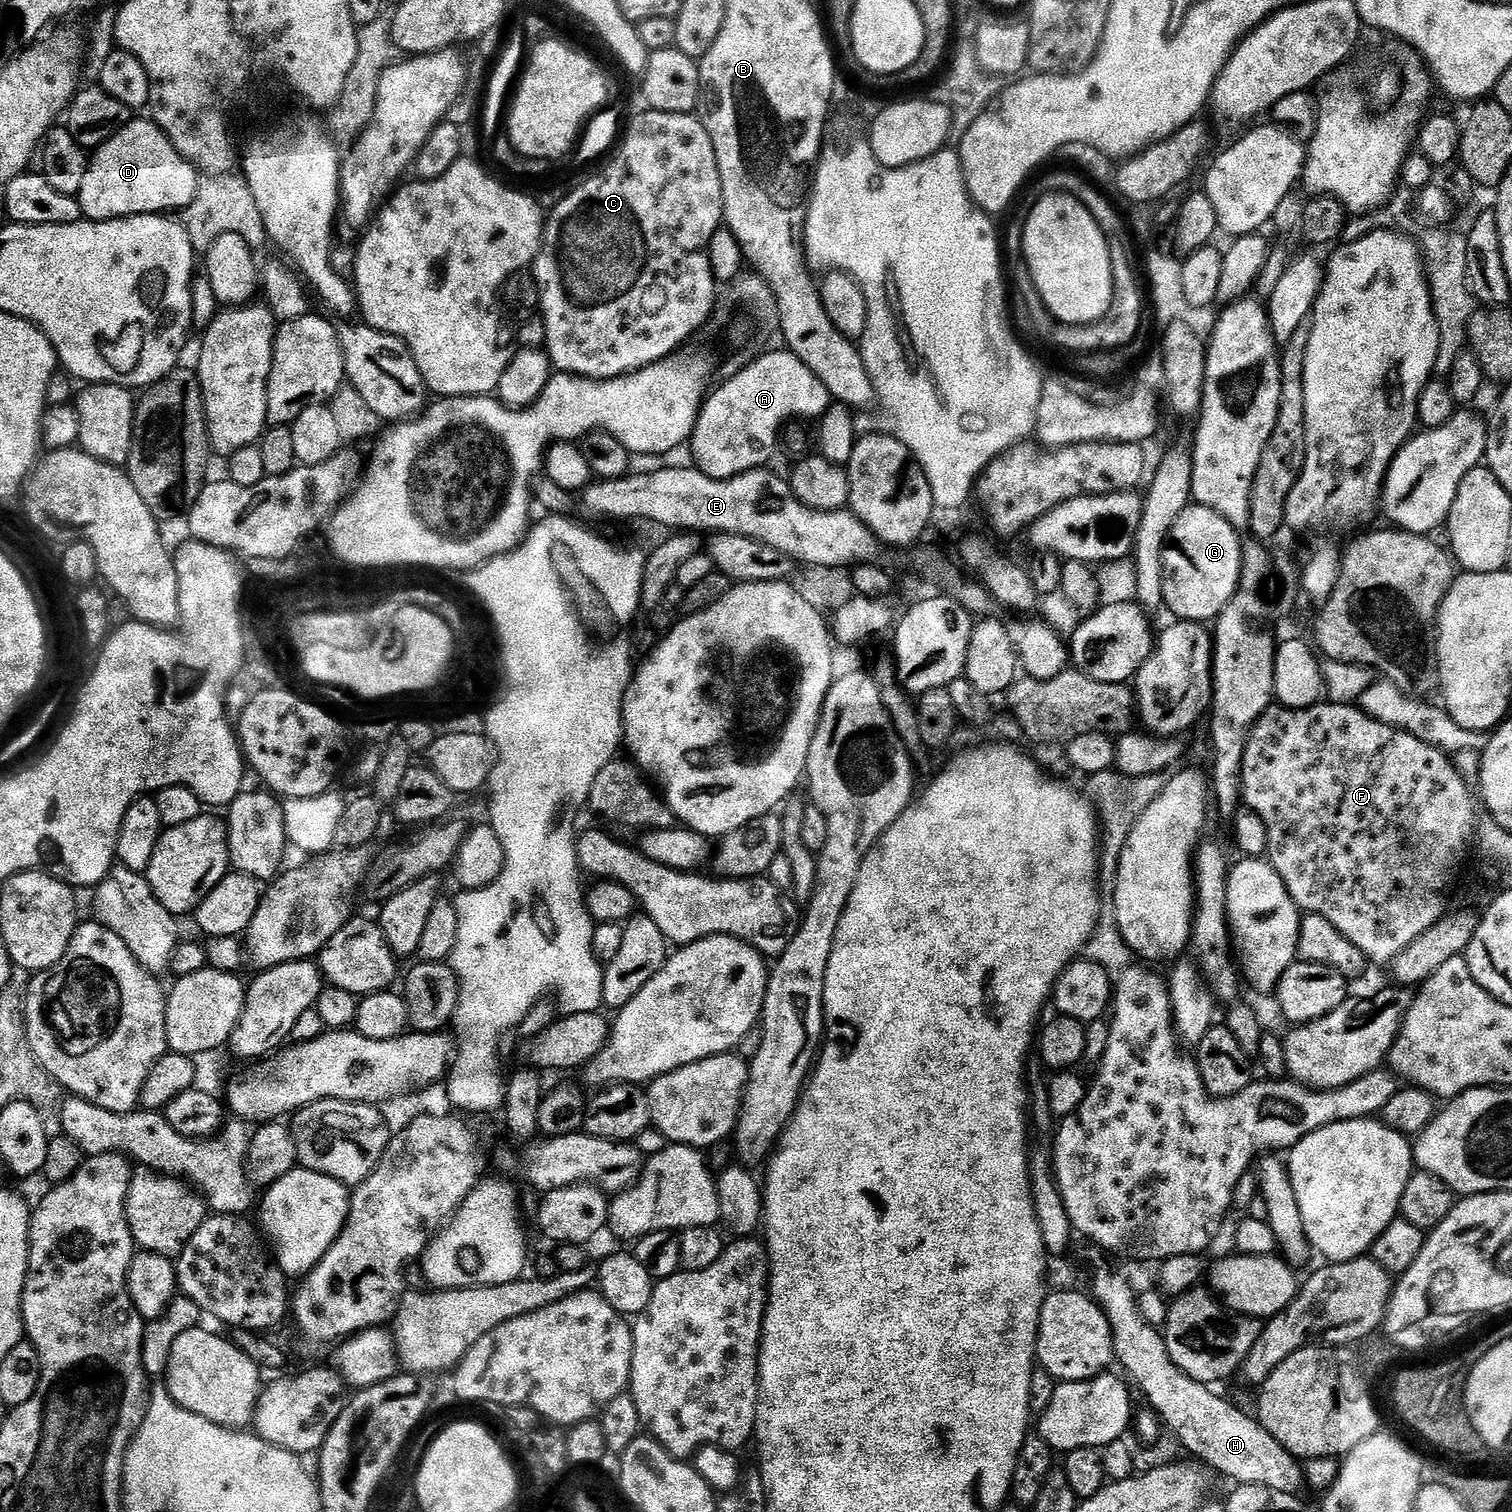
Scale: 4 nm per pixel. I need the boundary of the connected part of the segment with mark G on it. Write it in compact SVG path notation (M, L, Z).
M1195 502L1189 504L1182 514L1178 514L1178 522L1174 522L1170 543L1164 550L1164 603L1165 609L1173 612L1176 620L1195 620L1212 622L1220 611L1232 600L1240 586L1240 553L1242 551L1241 533L1222 514L1213 508L1207 508Z

